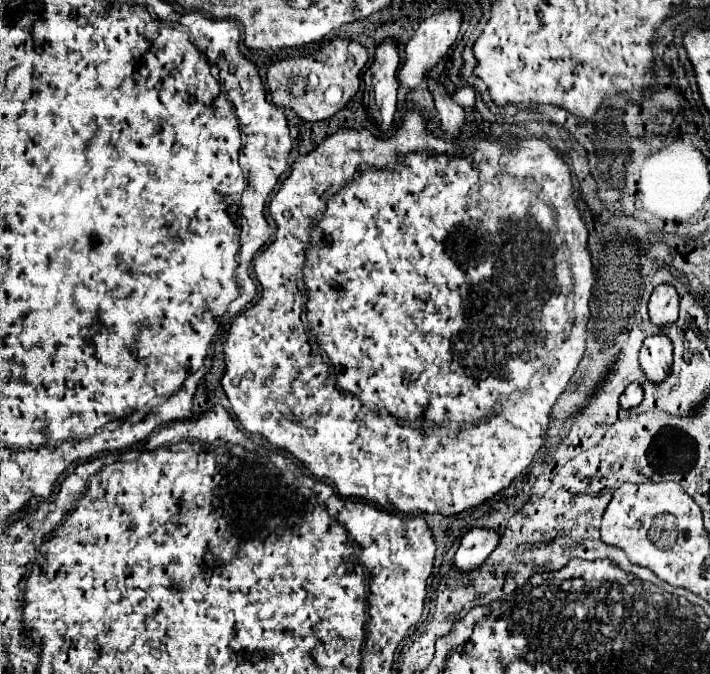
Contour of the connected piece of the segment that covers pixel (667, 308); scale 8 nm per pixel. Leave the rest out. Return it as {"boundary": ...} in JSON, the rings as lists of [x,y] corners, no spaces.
{"boundary":[[[660,284],[650,296],[650,318],[654,324],[664,326],[678,320],[678,292],[672,284]]]}

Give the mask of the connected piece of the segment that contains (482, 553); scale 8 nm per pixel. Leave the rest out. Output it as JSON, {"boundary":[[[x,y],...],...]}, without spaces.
{"boundary":[[[472,528],[462,538],[462,544],[454,556],[454,566],[458,570],[472,570],[482,560],[486,560],[496,548],[500,536],[492,528]]]}

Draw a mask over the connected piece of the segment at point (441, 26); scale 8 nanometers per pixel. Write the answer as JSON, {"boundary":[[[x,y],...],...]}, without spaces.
{"boundary":[[[438,8],[430,18],[426,18],[420,24],[412,40],[406,44],[406,62],[398,70],[398,80],[404,88],[414,90],[424,82],[426,72],[430,72],[438,64],[438,60],[448,52],[448,48],[456,42],[460,24],[462,24],[462,12],[458,8]]]}

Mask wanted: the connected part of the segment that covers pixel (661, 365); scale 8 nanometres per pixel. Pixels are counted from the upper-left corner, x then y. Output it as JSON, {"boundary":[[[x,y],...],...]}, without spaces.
{"boundary":[[[664,334],[648,336],[640,348],[640,366],[648,380],[662,380],[666,372],[670,372],[672,360],[672,342]]]}

